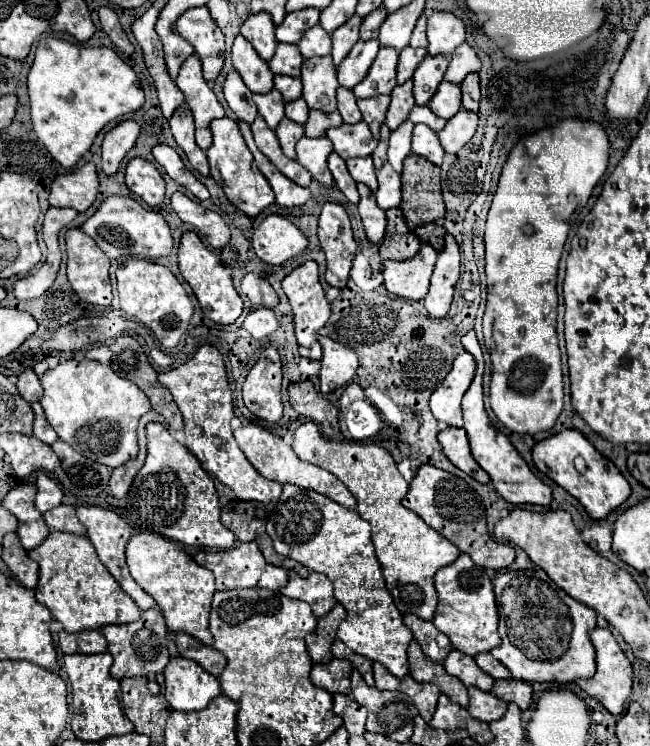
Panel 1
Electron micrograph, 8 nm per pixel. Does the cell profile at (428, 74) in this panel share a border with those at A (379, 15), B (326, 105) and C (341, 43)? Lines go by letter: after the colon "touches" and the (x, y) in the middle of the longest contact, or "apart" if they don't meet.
A: apart
B: apart
C: apart

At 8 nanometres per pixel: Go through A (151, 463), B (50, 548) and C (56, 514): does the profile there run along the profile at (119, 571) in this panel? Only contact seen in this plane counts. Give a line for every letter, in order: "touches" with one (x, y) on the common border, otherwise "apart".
A: touches (131, 526)
B: touches (112, 574)
C: touches (80, 521)

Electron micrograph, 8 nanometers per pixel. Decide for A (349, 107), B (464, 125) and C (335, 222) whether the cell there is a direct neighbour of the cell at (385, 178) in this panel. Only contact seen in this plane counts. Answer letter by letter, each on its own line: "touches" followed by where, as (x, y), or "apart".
A: apart
B: apart
C: apart

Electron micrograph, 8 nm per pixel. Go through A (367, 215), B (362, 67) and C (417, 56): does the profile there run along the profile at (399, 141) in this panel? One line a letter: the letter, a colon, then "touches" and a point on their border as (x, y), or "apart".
A: apart
B: apart
C: apart

